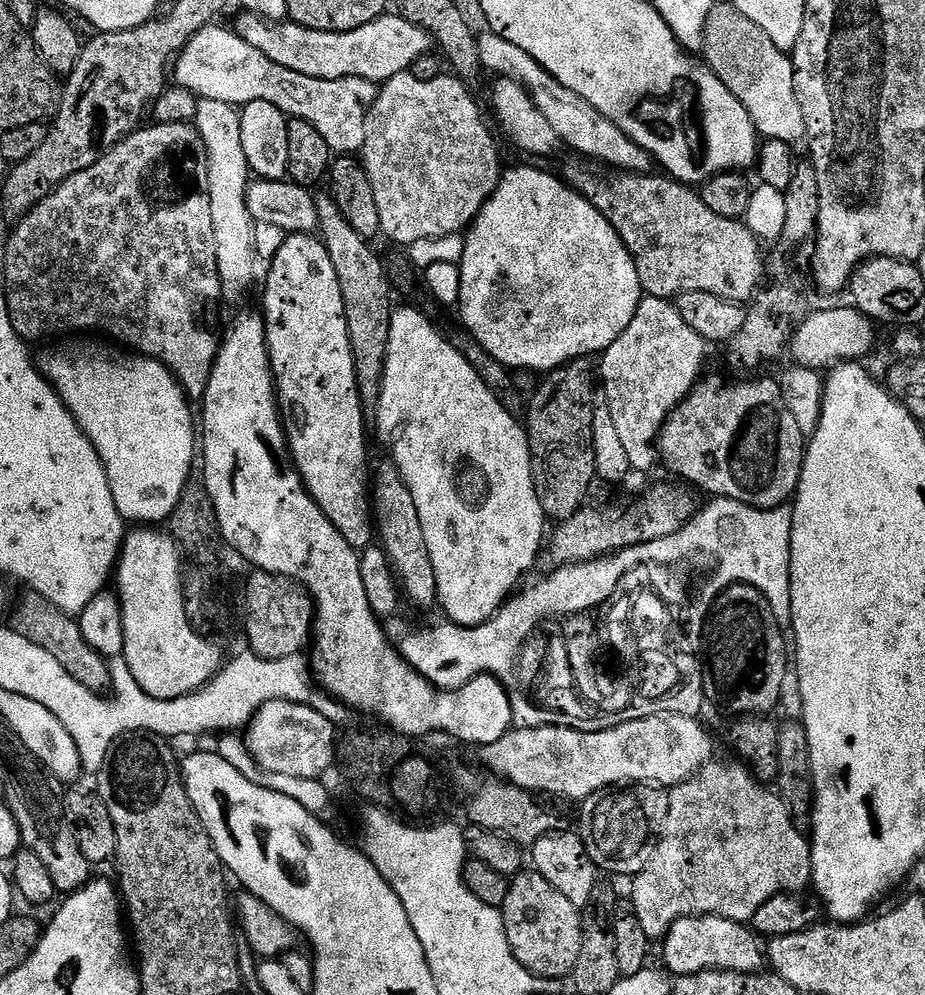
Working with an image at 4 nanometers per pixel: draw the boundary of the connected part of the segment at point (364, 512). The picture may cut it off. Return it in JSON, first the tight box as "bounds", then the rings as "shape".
{"bounds":[262,234,374,550],"shape":[[[288,234],[269,268],[262,315],[288,451],[316,505],[334,522],[346,542],[363,550],[374,540],[368,444],[364,441],[366,414],[356,385],[334,262],[330,262],[324,241],[315,235]]]}

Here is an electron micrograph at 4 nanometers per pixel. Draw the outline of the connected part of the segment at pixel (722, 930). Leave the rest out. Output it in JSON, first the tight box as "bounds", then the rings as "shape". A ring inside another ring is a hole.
{"bounds":[662,916,766,977],"shape":[[[721,916],[678,918],[669,926],[667,934],[662,938],[663,944],[663,967],[673,977],[689,976],[699,972],[756,974],[763,969],[760,967],[765,967],[766,964],[766,948],[761,937],[747,923],[739,924]]]}

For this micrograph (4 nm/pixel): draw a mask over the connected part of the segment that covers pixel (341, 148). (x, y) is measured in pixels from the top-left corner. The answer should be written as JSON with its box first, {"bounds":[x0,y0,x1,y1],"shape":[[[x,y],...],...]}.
{"bounds":[174,26,377,154],"shape":[[[206,26],[194,34],[194,38],[178,53],[174,60],[174,80],[181,88],[200,100],[213,100],[243,106],[250,102],[270,102],[270,106],[278,106],[284,115],[293,120],[305,120],[326,138],[326,142],[336,154],[356,154],[361,151],[367,112],[376,100],[377,85],[362,78],[338,78],[323,80],[322,78],[306,78],[306,74],[298,74],[294,70],[286,70],[286,66],[278,66],[278,62],[270,62],[262,50],[254,50],[250,42],[246,42],[231,27],[216,28]]]}

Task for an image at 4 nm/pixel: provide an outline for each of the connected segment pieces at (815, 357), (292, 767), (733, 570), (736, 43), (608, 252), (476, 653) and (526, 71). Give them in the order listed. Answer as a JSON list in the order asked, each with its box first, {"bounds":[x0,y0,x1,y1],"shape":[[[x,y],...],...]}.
[{"bounds":[790,306,876,370],"shape":[[[854,306],[848,308],[824,308],[821,312],[816,310],[809,311],[808,317],[802,321],[796,332],[792,335],[790,345],[790,356],[793,356],[795,363],[802,368],[815,368],[817,370],[828,370],[833,366],[845,362],[860,362],[865,358],[864,355],[876,344],[876,332],[873,321],[863,316]]]},{"bounds":[246,700,338,780],"shape":[[[271,700],[256,711],[246,729],[250,754],[270,774],[287,774],[294,778],[319,780],[338,760],[337,725],[318,714],[309,704]]]},{"bounds":[672,497,793,633],"shape":[[[715,497],[705,509],[697,511],[696,516],[682,528],[672,534],[672,544],[676,544],[676,535],[684,536],[684,548],[732,548],[740,540],[740,552],[731,552],[722,559],[727,565],[723,579],[728,584],[752,585],[770,602],[771,613],[778,628],[785,633],[792,629],[793,600],[789,566],[792,561],[793,516],[791,507],[780,505],[776,508],[754,508],[737,500]]]},{"bounds":[702,2,806,145],"shape":[[[721,2],[708,16],[704,27],[702,59],[712,73],[718,77],[746,106],[746,114],[754,122],[757,133],[764,140],[781,140],[795,145],[806,136],[806,122],[802,118],[800,104],[796,100],[796,83],[791,55],[778,46],[746,14],[742,14],[735,3]]]},{"bounds":[458,168,642,374],"shape":[[[512,168],[503,173],[500,184],[492,192],[491,198],[482,206],[464,236],[464,256],[460,265],[460,302],[458,313],[464,319],[466,327],[472,331],[472,336],[497,360],[511,370],[523,370],[533,374],[547,374],[556,368],[561,368],[570,360],[592,358],[592,355],[602,354],[630,326],[634,314],[642,299],[642,289],[638,270],[634,266],[634,258],[630,250],[618,238],[612,223],[591,204],[581,192],[577,192],[571,184],[565,182],[559,175],[551,176],[540,168]]]},{"bounds":[398,556,626,692],"shape":[[[620,556],[597,558],[584,564],[569,564],[567,568],[549,571],[550,574],[545,580],[538,581],[521,596],[513,595],[486,623],[479,624],[476,628],[464,628],[460,624],[443,622],[444,624],[430,629],[429,632],[416,632],[413,636],[406,637],[398,644],[398,651],[417,674],[423,676],[432,687],[445,692],[458,690],[466,686],[466,682],[470,682],[472,677],[481,674],[495,676],[501,684],[520,684],[520,636],[524,636],[524,632],[532,628],[536,612],[540,612],[540,616],[548,616],[548,612],[568,612],[568,592],[572,592],[572,600],[576,600],[576,604],[592,604],[592,600],[600,600],[600,596],[604,596],[604,588],[608,588],[608,572],[612,572],[612,586],[618,590],[626,574],[622,559],[624,558]]]},{"bounds":[476,30,654,174],"shape":[[[491,30],[481,31],[476,38],[478,48],[478,58],[480,67],[485,73],[493,72],[496,78],[511,78],[528,92],[529,98],[534,102],[534,106],[554,126],[554,132],[558,134],[563,145],[569,144],[580,156],[589,156],[592,160],[597,160],[600,164],[609,164],[609,169],[622,172],[638,172],[648,174],[653,171],[654,161],[649,152],[642,150],[634,143],[614,122],[610,122],[586,98],[574,94],[574,90],[566,90],[555,80],[544,67],[526,50],[521,50],[519,46],[514,46],[514,42],[506,42],[499,34]]]}]

